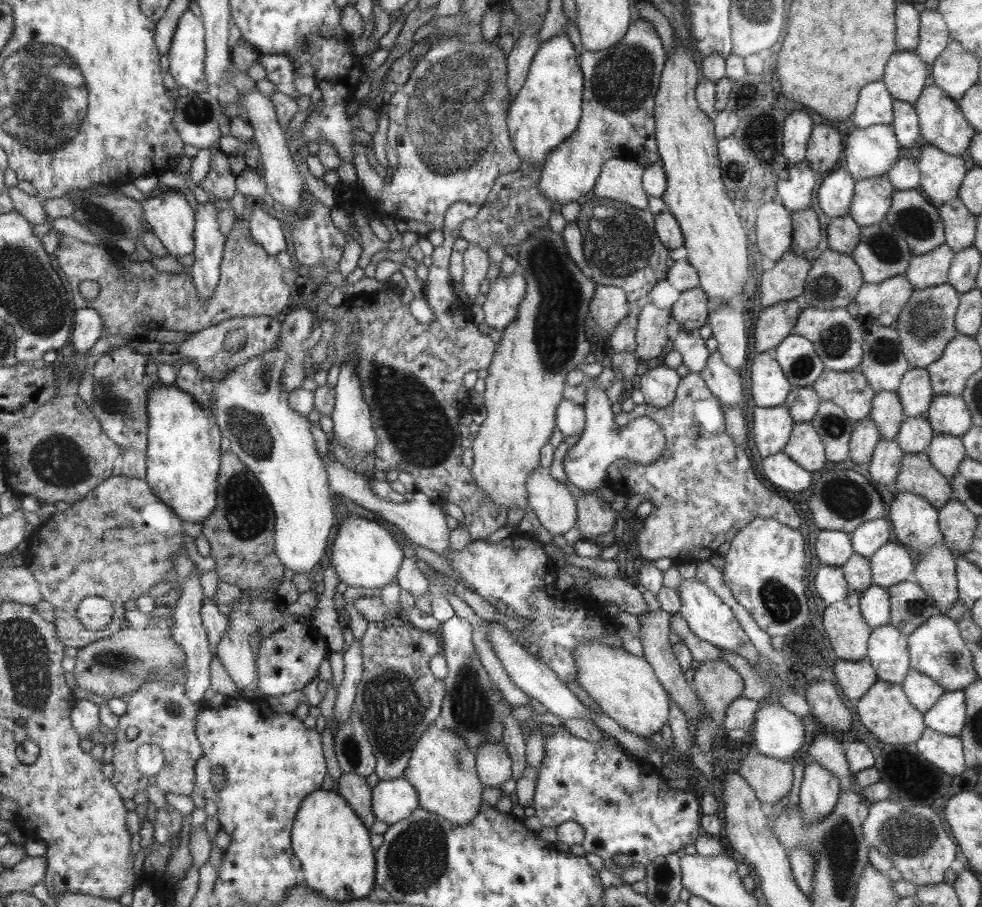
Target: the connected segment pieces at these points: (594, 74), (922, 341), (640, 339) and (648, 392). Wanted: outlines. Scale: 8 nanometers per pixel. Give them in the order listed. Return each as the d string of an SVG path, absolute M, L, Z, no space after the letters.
M644 19L632 22L630 30L619 43L604 50L584 50L580 55L580 64L584 71L586 91L584 92L583 116L577 130L566 140L560 143L546 158L544 162L539 187L541 193L552 202L560 204L578 201L578 198L595 188L596 176L600 176L603 164L610 159L632 161L643 165L646 169L661 160L657 151L656 125L655 125L655 99L658 94L660 74L666 62L664 46L658 34L652 30L649 22Z
M947 282L912 293L895 326L899 336L904 336L904 352L908 352L907 359L912 368L926 369L944 354L947 344L958 334L955 328L955 315L958 314L961 302L962 294L954 285Z
M651 302L642 306L639 312L637 329L635 334L635 354L642 366L652 358L658 358L666 344L668 344L668 322L670 322L668 308L660 308Z
M665 364L654 369L642 368L636 386L644 395L646 404L666 408L674 402L681 377Z

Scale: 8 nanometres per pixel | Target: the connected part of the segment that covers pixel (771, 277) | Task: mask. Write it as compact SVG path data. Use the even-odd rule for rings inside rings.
M789 251L775 266L763 271L760 282L762 308L792 300L806 290L809 270L812 268L806 256L797 256Z

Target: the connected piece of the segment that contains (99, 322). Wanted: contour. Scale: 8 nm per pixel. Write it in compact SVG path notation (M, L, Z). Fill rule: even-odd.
M79 309L76 317L76 330L73 332L75 351L90 352L106 332L106 323L99 310Z

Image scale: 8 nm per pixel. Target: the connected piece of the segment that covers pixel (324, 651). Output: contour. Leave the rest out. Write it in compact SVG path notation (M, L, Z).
M292 623L283 625L276 633L270 637L261 639L260 650L256 657L258 664L259 682L256 683L264 693L264 698L269 696L282 696L295 690L303 690L303 688L312 681L314 676L318 677L318 668L322 664L322 660L328 656L328 644L324 640L324 635L312 624Z

